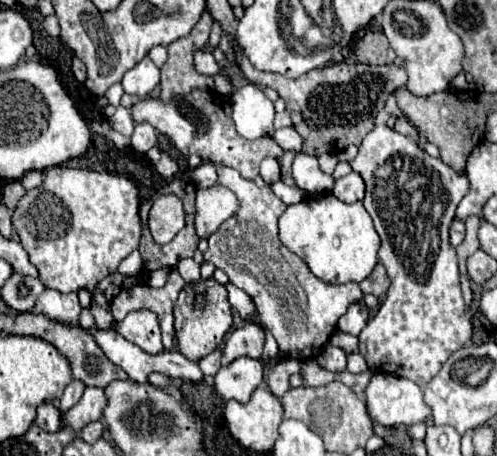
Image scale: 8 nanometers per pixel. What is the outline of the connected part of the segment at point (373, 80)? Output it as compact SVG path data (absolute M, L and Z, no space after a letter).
M242 54L238 58L242 74L252 84L262 84L278 90L280 98L286 102L288 112L292 114L294 128L302 136L302 152L308 156L320 156L326 152L338 154L350 144L360 144L364 136L374 128L376 114L384 108L386 98L400 86L406 84L406 70L394 64L386 66L368 66L368 64L328 64L316 68L298 80L286 78L276 72L256 70Z

